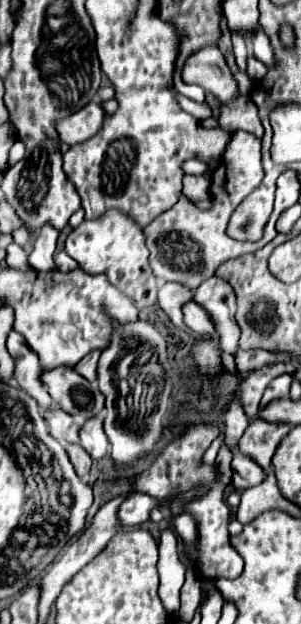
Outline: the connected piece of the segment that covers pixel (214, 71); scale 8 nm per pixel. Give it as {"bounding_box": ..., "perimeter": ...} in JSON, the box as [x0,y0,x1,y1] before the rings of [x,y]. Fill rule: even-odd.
{"bounding_box":[181,47,237,103],"perimeter":[[[201,47],[197,53],[189,55],[181,77],[187,85],[199,85],[211,91],[221,103],[237,95],[237,83],[217,47]]]}

